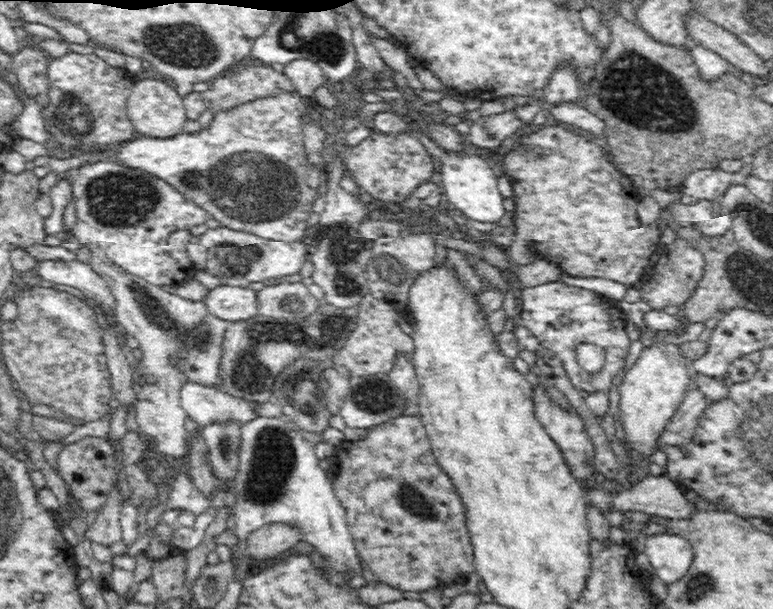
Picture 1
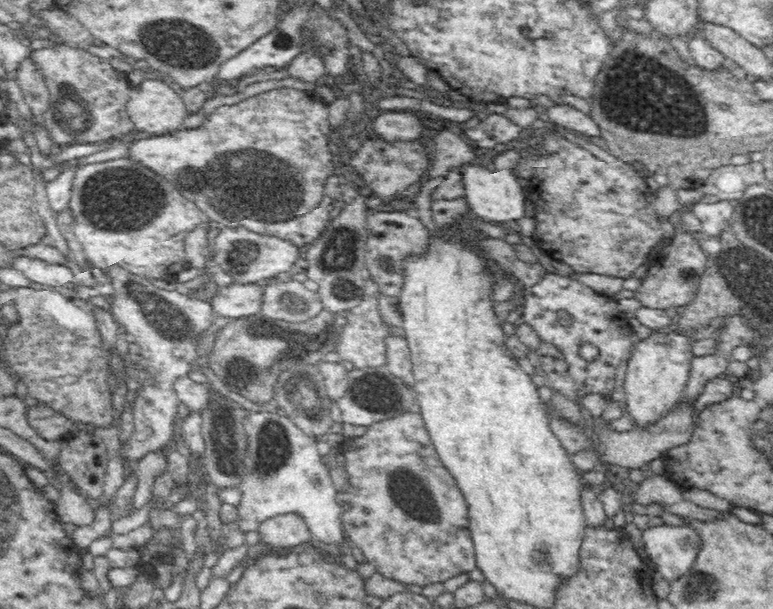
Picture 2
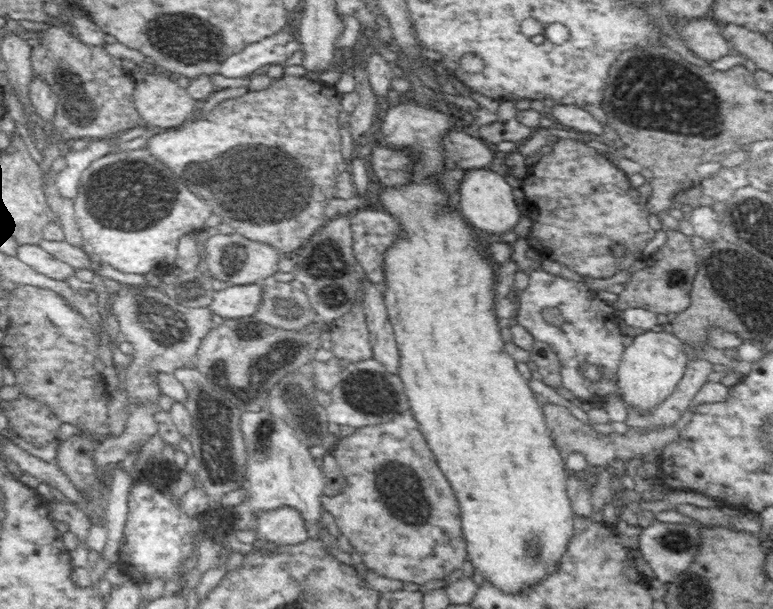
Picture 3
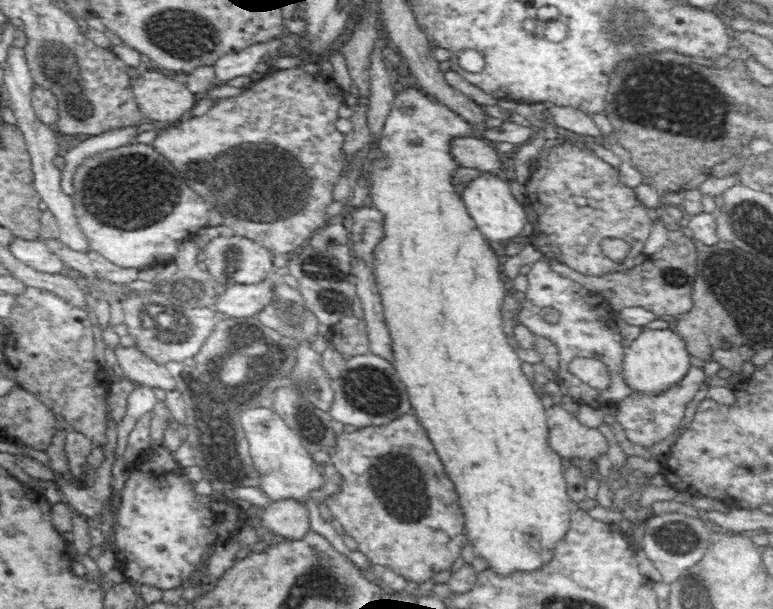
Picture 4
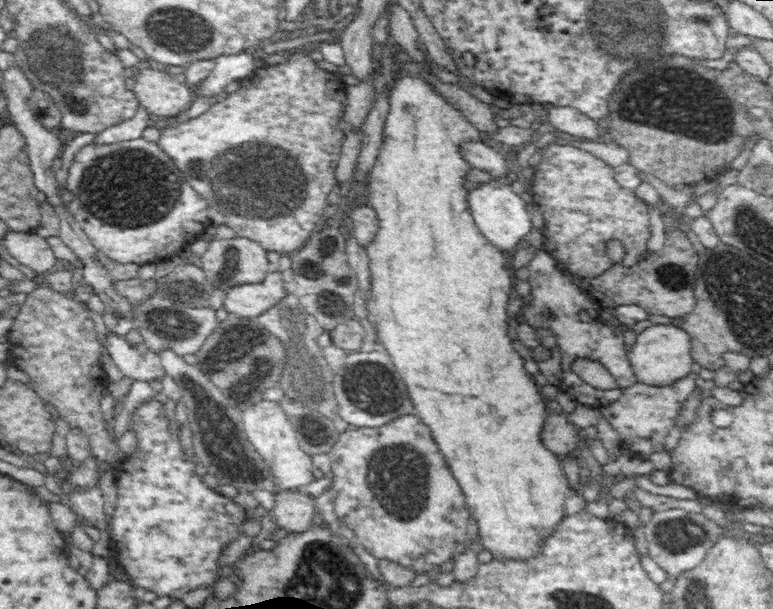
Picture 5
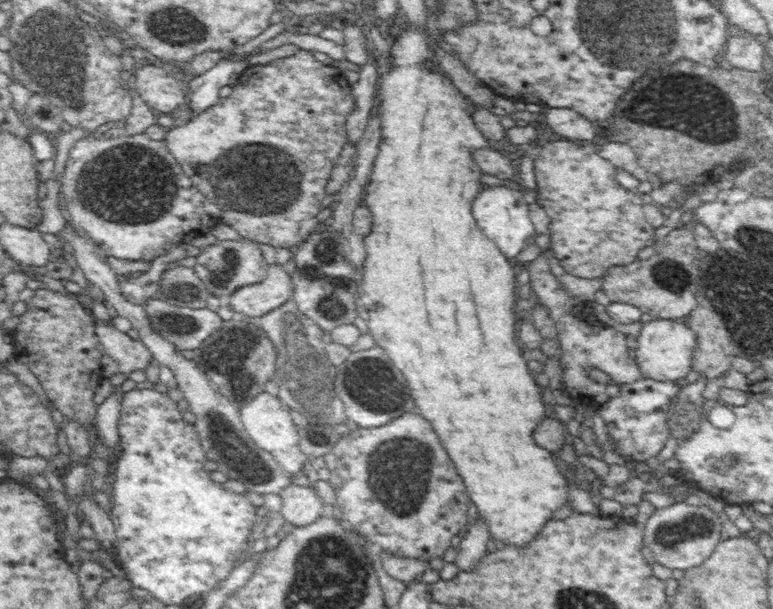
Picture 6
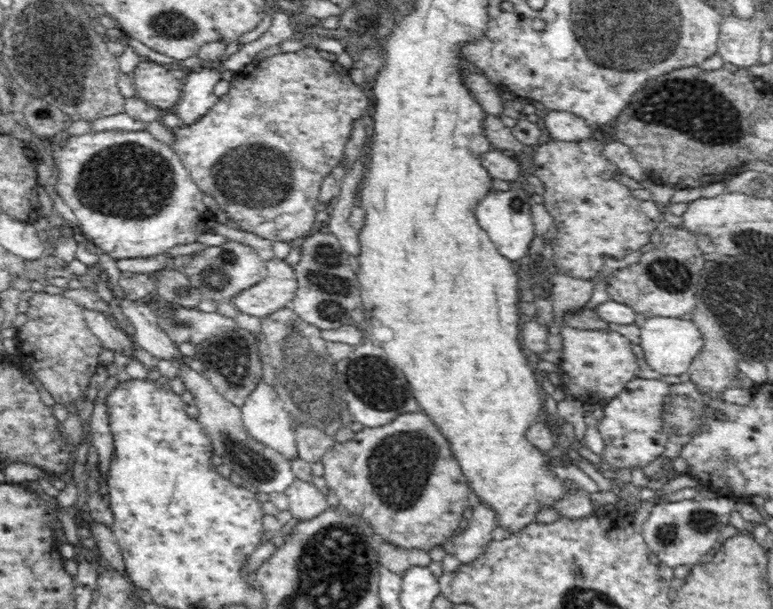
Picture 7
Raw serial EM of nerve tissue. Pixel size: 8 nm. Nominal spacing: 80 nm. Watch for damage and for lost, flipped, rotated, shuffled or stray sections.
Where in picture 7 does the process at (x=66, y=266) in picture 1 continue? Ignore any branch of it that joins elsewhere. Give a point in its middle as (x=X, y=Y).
(x=21, y=238)

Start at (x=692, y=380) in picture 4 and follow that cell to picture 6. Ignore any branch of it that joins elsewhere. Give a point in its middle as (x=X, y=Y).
(x=636, y=420)

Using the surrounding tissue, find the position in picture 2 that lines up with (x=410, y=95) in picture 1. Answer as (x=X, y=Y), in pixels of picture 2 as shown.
(x=411, y=97)

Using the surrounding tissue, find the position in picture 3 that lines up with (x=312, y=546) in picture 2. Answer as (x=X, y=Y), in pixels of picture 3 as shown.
(x=304, y=548)

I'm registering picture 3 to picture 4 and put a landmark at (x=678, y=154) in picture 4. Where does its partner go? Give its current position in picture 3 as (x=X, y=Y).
(x=678, y=154)

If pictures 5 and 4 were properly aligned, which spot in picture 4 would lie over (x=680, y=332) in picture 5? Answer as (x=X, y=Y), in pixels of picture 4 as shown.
(x=680, y=332)

